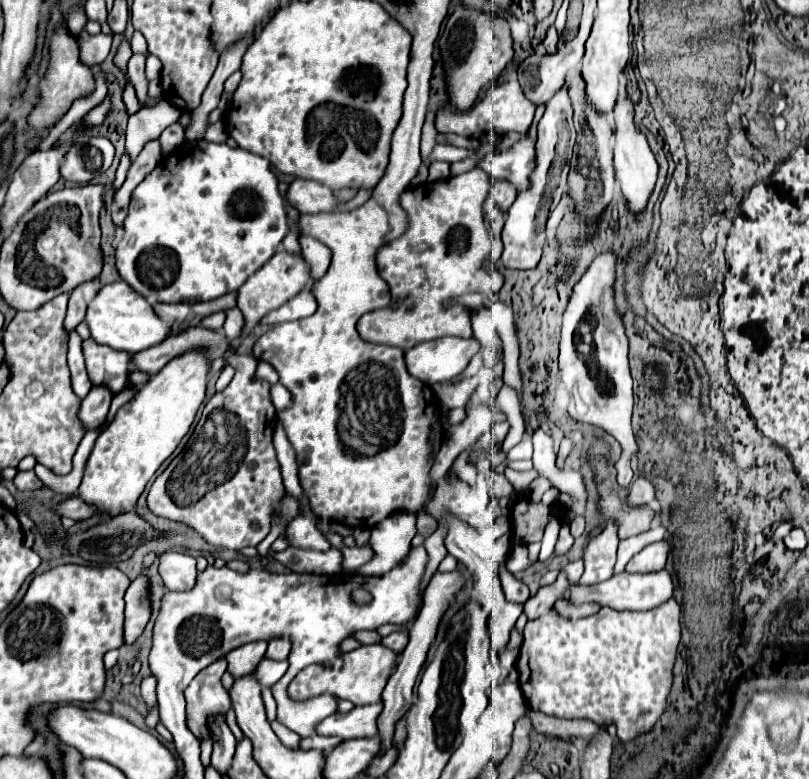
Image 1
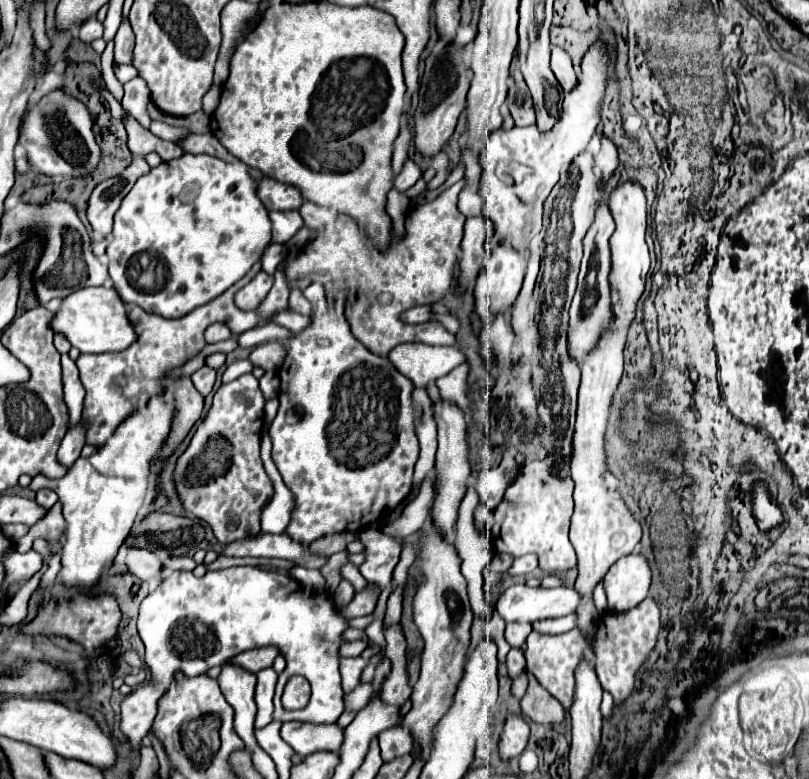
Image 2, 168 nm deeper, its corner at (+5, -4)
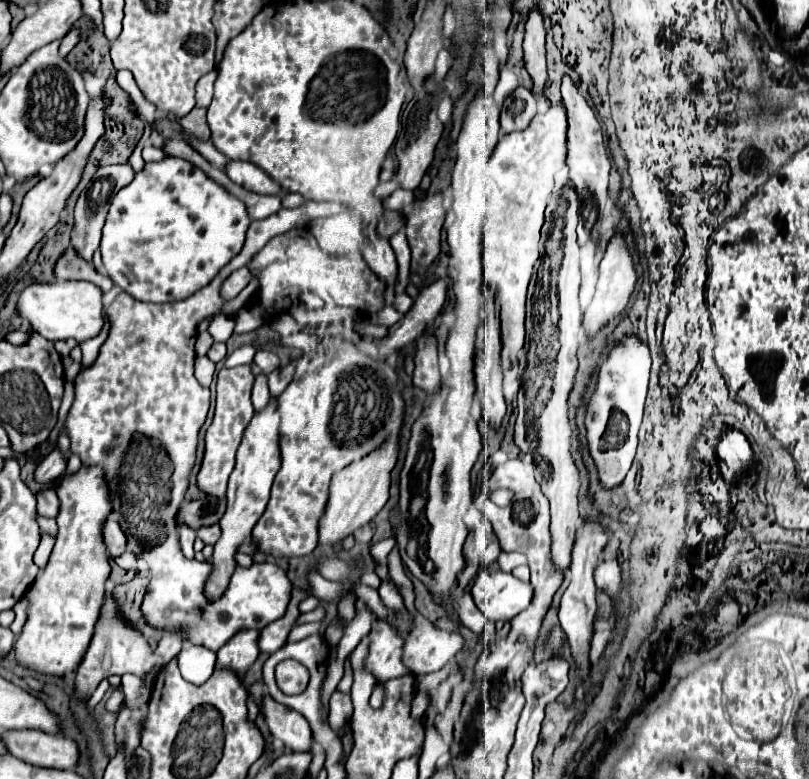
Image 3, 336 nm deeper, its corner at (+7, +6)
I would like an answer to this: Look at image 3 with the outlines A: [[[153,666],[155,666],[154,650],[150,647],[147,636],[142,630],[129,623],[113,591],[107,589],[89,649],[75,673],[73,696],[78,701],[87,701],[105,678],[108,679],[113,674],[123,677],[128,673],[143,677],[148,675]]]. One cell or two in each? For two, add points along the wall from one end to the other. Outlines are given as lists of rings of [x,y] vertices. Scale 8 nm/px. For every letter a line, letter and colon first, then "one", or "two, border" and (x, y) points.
A: one

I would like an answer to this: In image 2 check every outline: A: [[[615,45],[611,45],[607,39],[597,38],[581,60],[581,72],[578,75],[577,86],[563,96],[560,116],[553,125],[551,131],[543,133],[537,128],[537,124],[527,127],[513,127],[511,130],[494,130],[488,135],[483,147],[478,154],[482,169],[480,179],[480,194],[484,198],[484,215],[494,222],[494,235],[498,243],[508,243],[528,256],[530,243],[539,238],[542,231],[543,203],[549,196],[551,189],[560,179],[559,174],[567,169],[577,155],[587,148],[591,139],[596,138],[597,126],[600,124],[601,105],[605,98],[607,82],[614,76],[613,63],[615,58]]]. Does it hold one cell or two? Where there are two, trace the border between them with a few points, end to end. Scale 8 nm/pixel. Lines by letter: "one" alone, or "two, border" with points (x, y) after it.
A: one

